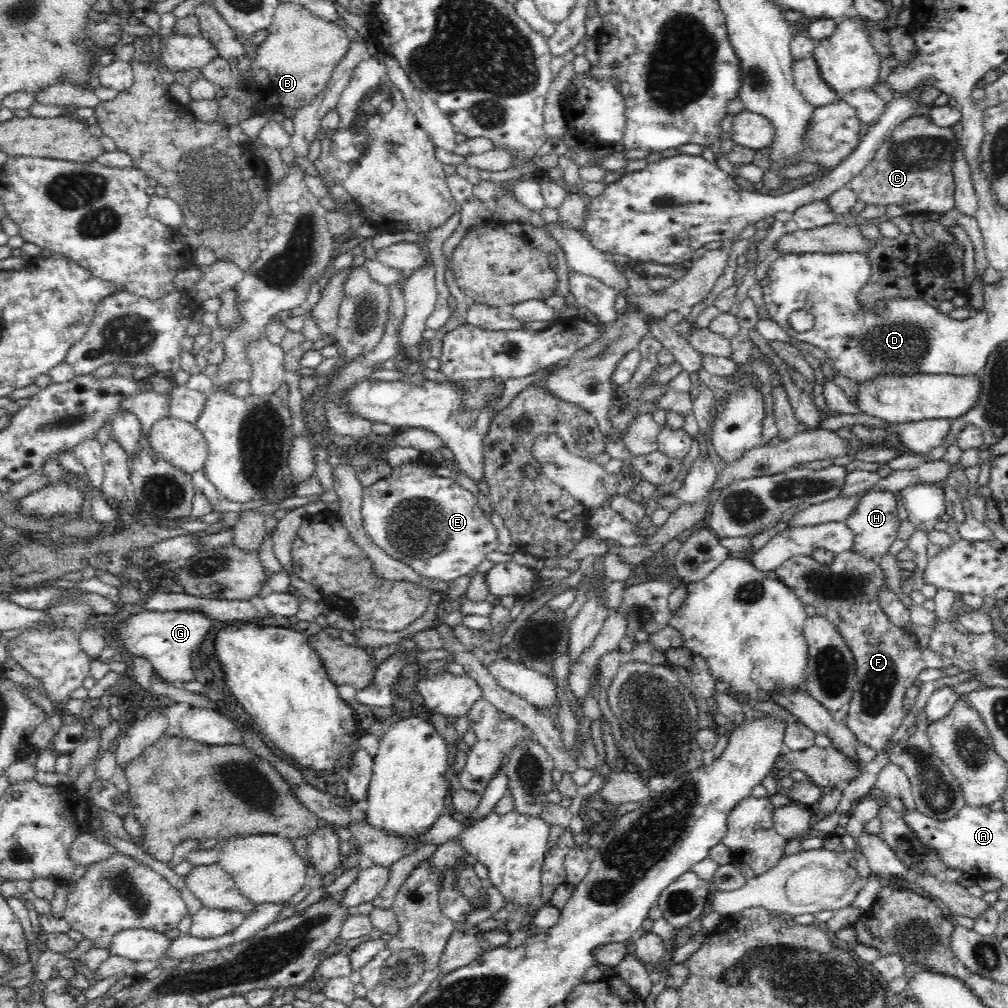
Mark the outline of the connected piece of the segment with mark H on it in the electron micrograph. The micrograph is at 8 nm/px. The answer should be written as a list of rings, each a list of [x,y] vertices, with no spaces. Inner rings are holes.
[[[872,491],[863,495],[854,512],[846,518],[846,524],[854,531],[854,544],[852,551],[868,559],[879,561],[888,552],[896,540],[900,520],[898,519],[897,502],[894,493],[884,491]]]

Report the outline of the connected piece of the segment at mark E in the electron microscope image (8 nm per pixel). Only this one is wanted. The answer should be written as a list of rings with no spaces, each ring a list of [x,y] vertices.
[[[416,460],[392,467],[389,477],[364,488],[361,507],[363,527],[376,546],[387,552],[388,556],[410,565],[420,576],[452,582],[475,571],[486,554],[496,551],[499,546],[492,521],[478,508],[477,503],[477,498],[457,484],[455,479],[436,474],[434,464]]]

